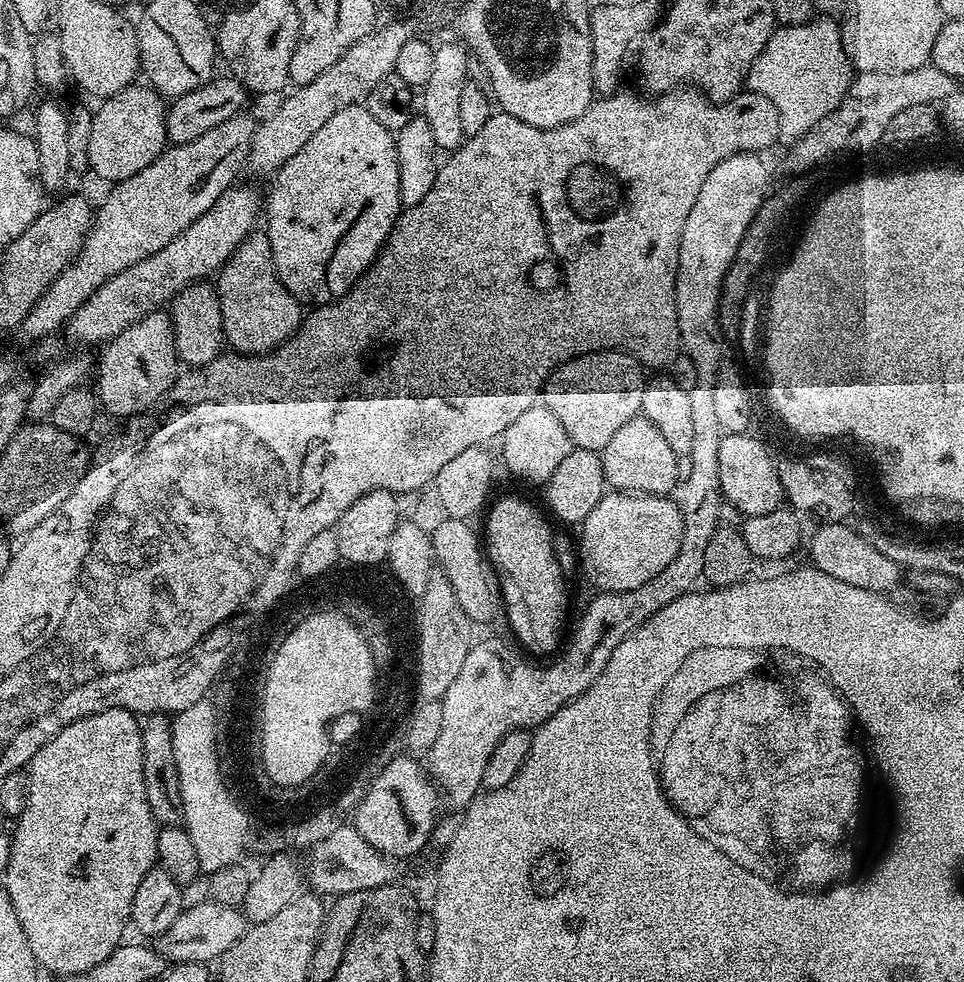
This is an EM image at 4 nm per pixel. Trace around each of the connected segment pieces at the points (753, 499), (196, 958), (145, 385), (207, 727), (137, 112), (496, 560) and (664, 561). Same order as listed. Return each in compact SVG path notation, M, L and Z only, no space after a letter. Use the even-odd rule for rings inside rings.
M730 432L721 435L718 446L718 482L720 483L721 497L744 518L770 514L771 511L785 503L782 482L778 482L776 460L768 453L767 446L762 441L755 440L752 434Z
M205 899L203 903L189 903L184 911L178 914L178 918L174 918L170 930L155 937L155 950L165 962L203 964L215 961L223 956L226 950L230 950L230 946L234 946L234 942L238 942L238 938L242 938L248 931L250 924L241 909L215 904L209 899Z
M167 311L148 312L126 330L103 345L95 395L112 416L131 418L148 411L172 389L178 375L178 357L172 333L172 317Z
M209 700L194 702L186 710L175 713L172 720L172 741L174 742L174 762L178 762L178 782L182 786L182 806L184 814L182 827L190 834L194 850L198 853L200 871L209 874L214 867L230 866L232 857L240 848L244 836L244 819L236 804L228 799L216 773L213 760L212 718L215 706Z
M134 82L118 94L103 97L100 109L92 112L89 164L91 174L100 180L119 182L134 178L138 170L146 170L164 153L169 143L166 130L166 104L155 88L144 82Z
M504 496L501 500L495 500L491 501L487 509L486 551L493 565L503 575L511 578L518 590L522 590L522 598L526 598L526 606L530 609L530 623L534 626L534 634L542 646L542 653L555 653L561 643L560 631L564 628L568 596L564 593L564 572L560 569L560 560L552 545L552 532L530 501L523 500L520 496Z
M612 490L600 499L598 506L594 506L594 510L590 510L579 532L580 548L588 559L584 568L592 572L597 589L606 592L625 592L650 582L654 574L662 574L662 570L670 566L670 558L678 554L682 542L682 514L679 503L668 496L646 496Z

